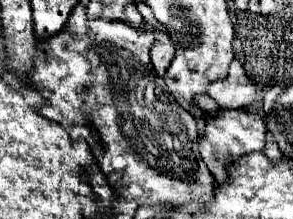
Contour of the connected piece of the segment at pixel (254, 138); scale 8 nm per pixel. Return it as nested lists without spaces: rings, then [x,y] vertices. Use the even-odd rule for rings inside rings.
[[[222,109],[218,115],[210,115],[204,131],[198,135],[200,155],[218,183],[226,181],[226,159],[240,157],[250,151],[264,151],[264,121],[258,113],[246,109]]]

